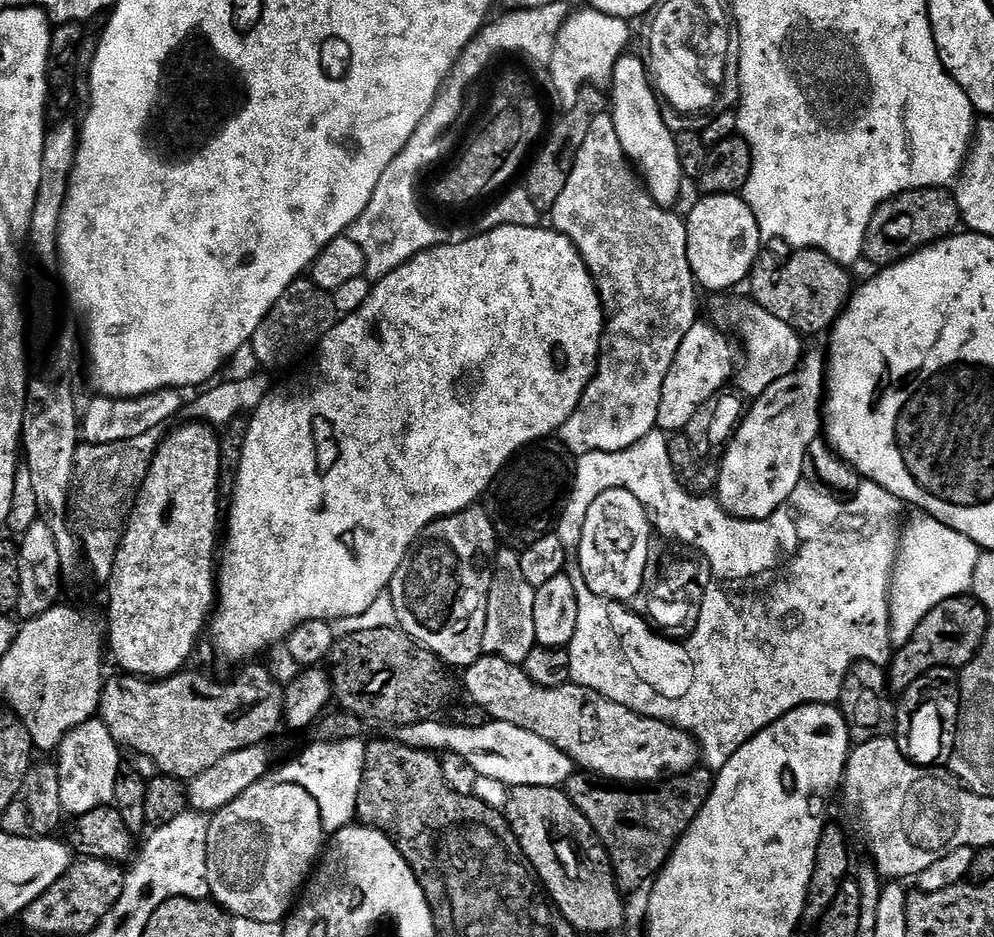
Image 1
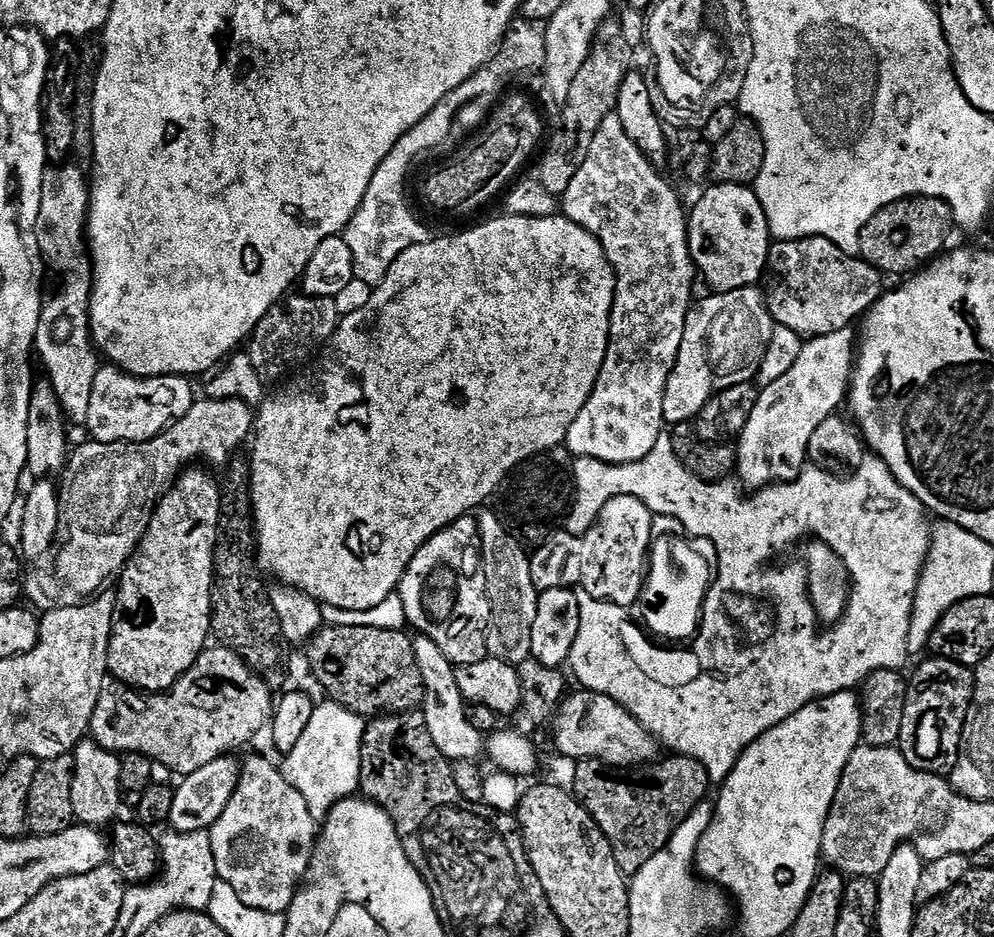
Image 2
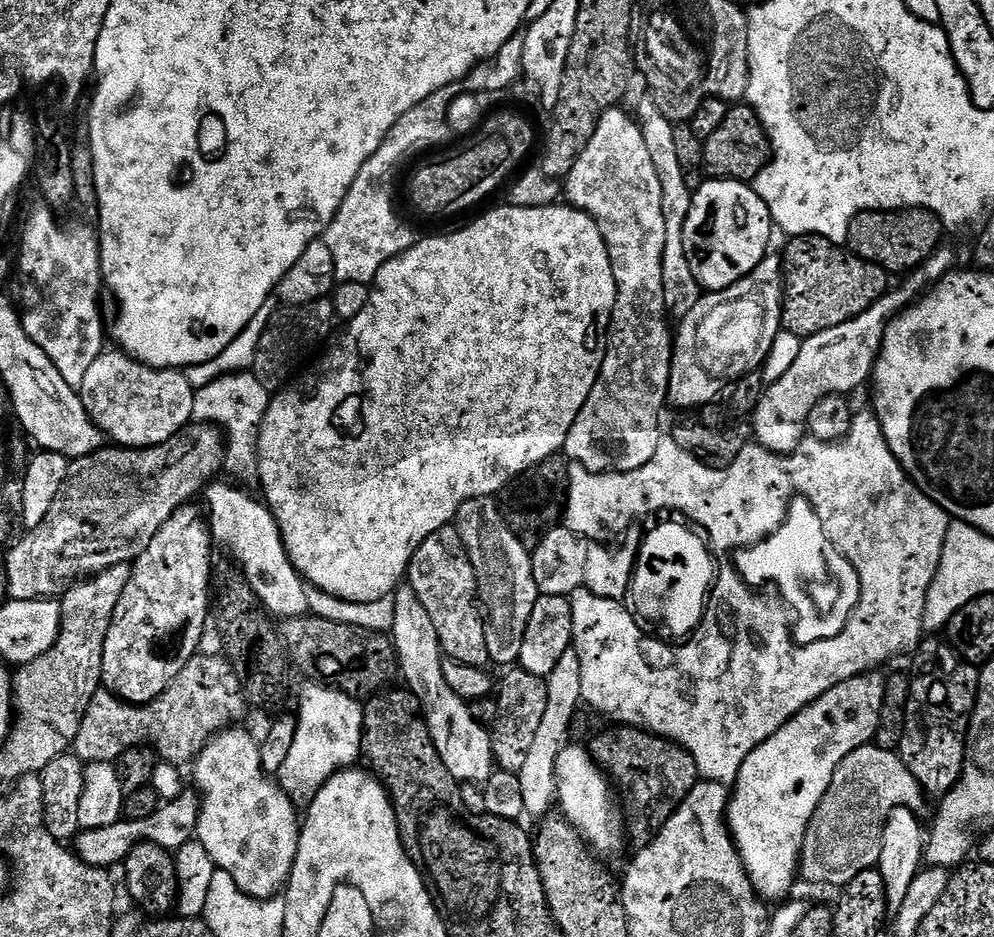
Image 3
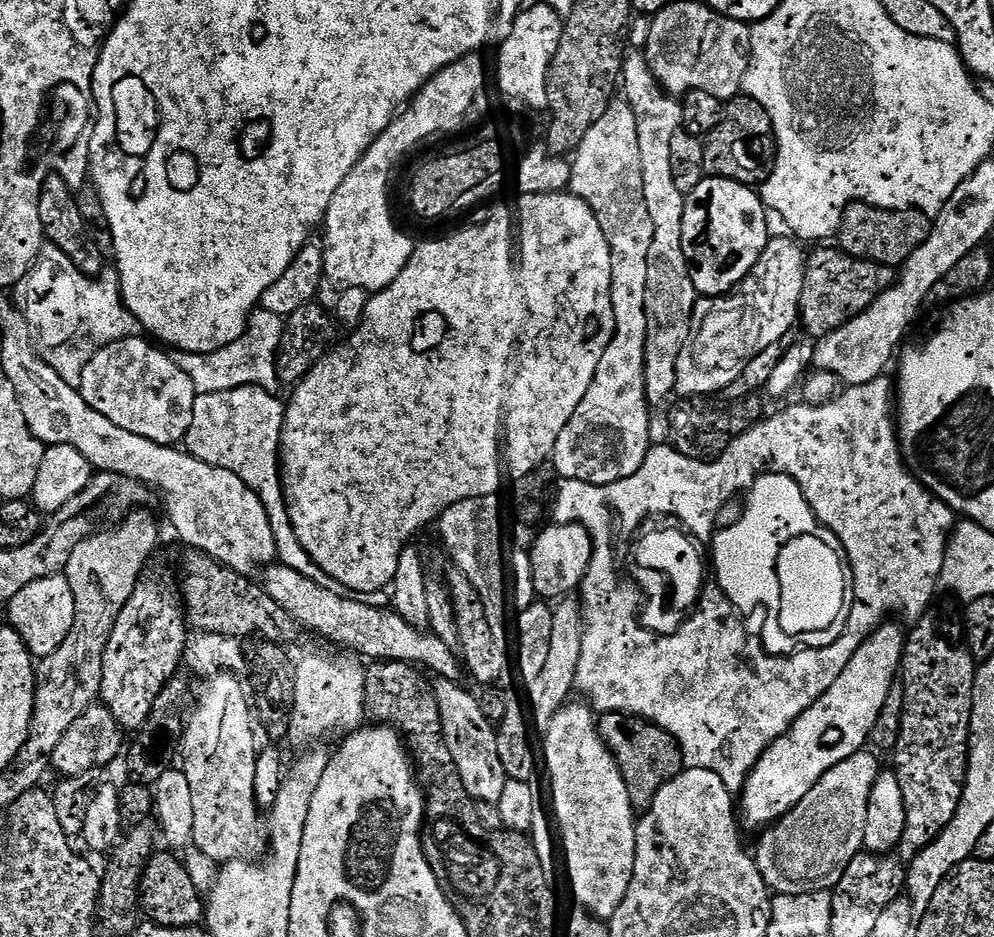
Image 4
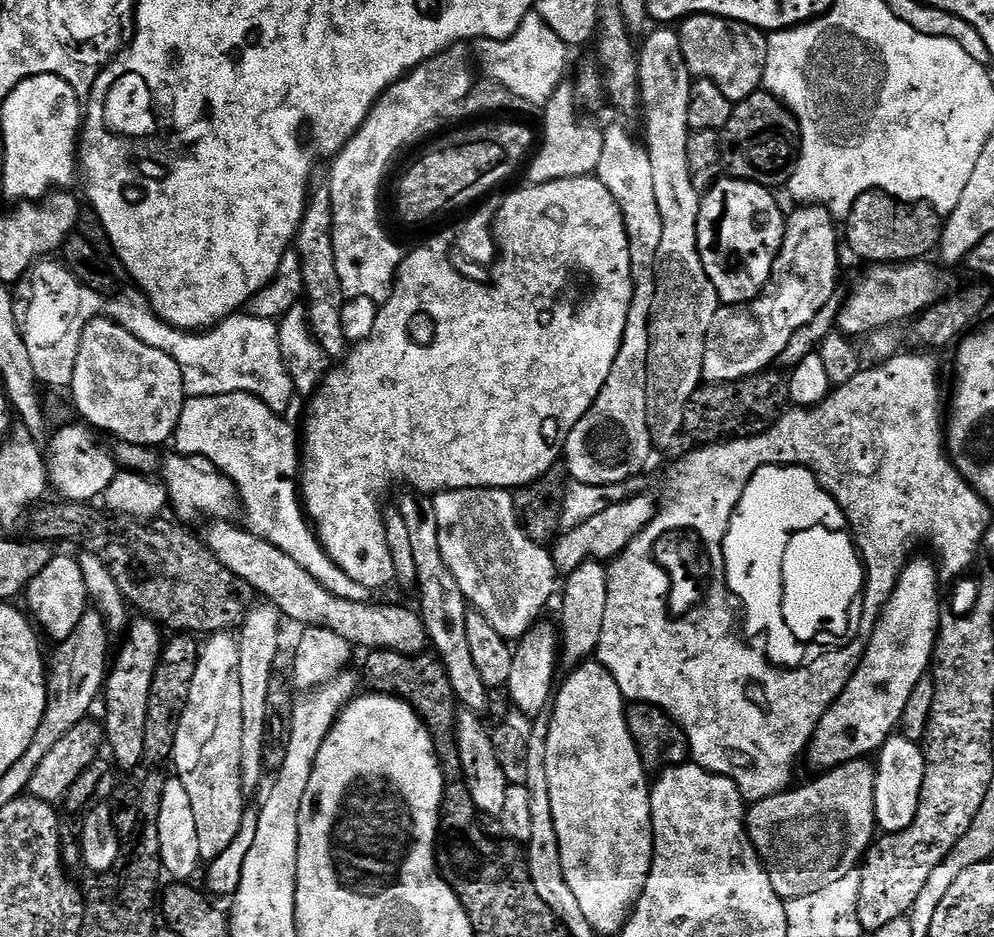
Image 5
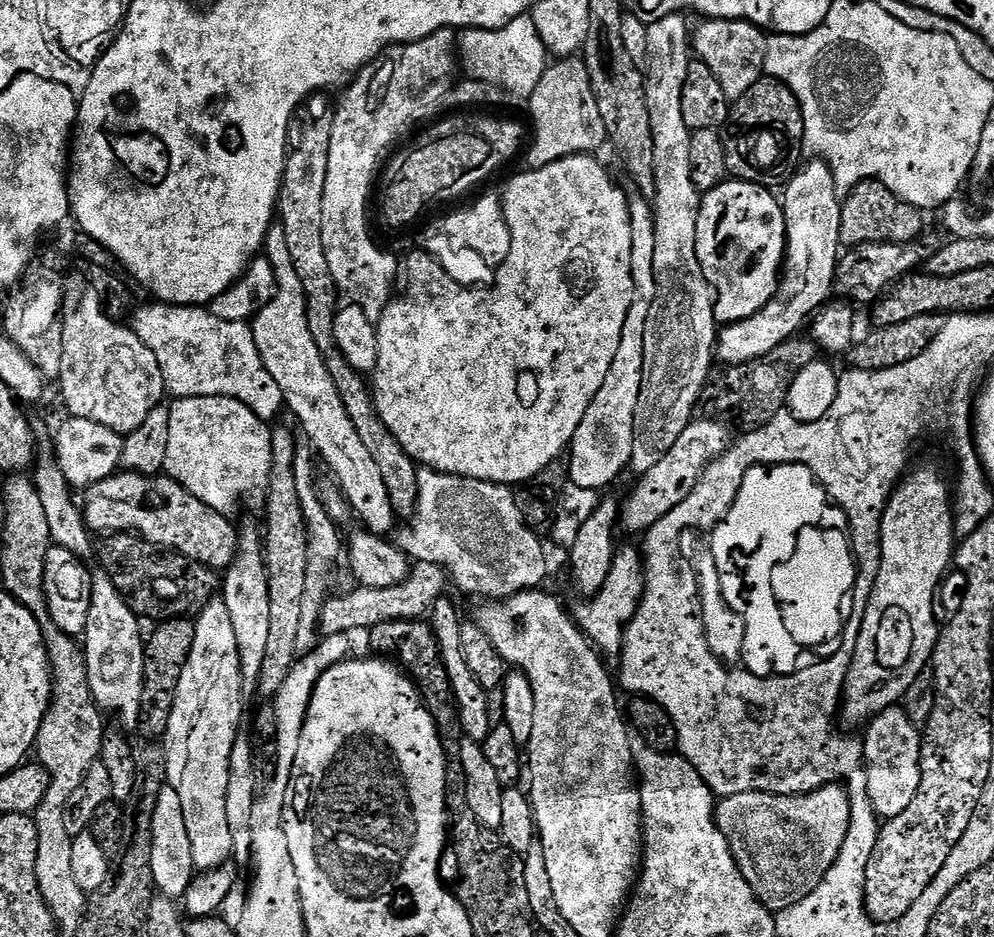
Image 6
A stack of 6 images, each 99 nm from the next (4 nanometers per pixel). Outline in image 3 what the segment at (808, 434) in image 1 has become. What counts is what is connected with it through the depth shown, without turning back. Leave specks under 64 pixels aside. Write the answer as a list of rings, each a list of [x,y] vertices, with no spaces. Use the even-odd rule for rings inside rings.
[[[937,247],[923,264],[907,273],[908,281],[904,288],[893,287],[883,296],[879,296],[862,314],[842,322],[842,326],[834,326],[830,330],[822,330],[807,337],[797,347],[794,364],[778,382],[761,393],[753,409],[752,434],[755,443],[776,455],[787,455],[795,451],[797,444],[805,437],[807,418],[820,400],[827,396],[851,394],[855,388],[869,383],[876,360],[880,356],[880,344],[884,340],[888,322],[900,315],[910,302],[927,293],[932,285],[953,271],[952,252],[944,247]]]

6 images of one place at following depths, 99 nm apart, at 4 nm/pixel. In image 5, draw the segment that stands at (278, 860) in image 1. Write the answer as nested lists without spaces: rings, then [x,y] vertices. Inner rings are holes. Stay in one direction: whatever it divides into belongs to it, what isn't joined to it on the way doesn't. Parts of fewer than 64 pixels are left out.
[[[222,631],[209,635],[208,641],[203,641],[196,658],[190,698],[180,715],[171,758],[171,763],[176,764],[175,775],[186,786],[190,806],[194,806],[194,826],[198,826],[198,846],[204,858],[219,856],[230,842],[234,842],[246,807],[246,793],[242,786],[242,682],[238,680],[240,645],[235,635],[228,635],[227,631]]]

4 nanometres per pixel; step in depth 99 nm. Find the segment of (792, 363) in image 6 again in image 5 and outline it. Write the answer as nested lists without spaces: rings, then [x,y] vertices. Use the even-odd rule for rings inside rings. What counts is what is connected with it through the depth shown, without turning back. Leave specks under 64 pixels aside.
[[[759,374],[724,383],[701,383],[686,406],[684,432],[701,445],[709,445],[771,428],[786,404],[786,380],[783,375],[768,375]]]

